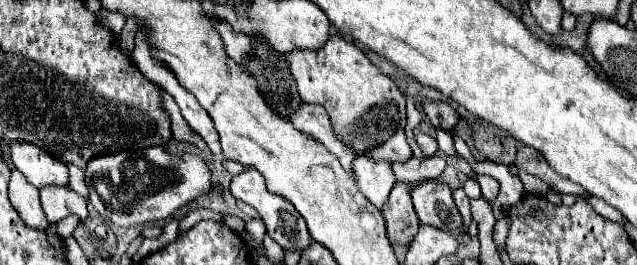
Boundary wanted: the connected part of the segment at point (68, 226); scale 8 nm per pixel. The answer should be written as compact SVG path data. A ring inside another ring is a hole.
M66 217L66 219L62 219L60 223L56 223L56 233L60 235L60 237L70 237L72 233L74 233L74 229L76 229L76 225L78 225L78 217Z

